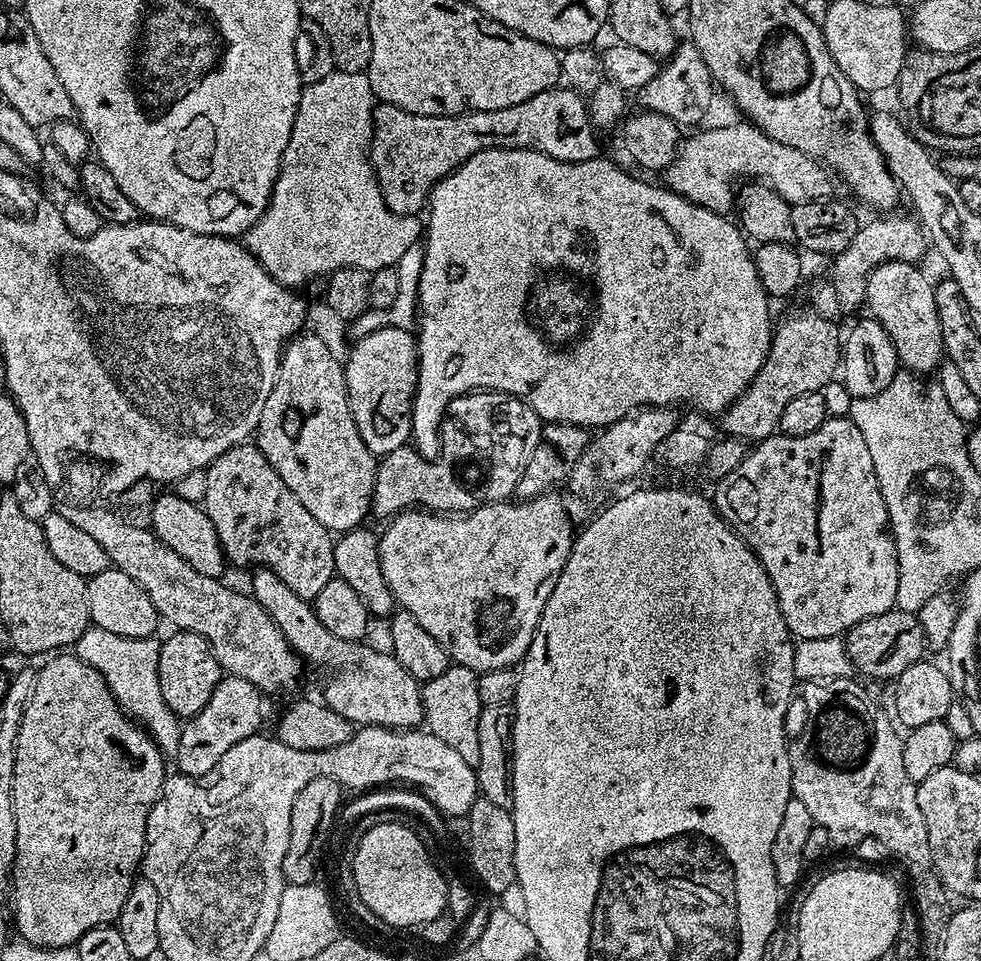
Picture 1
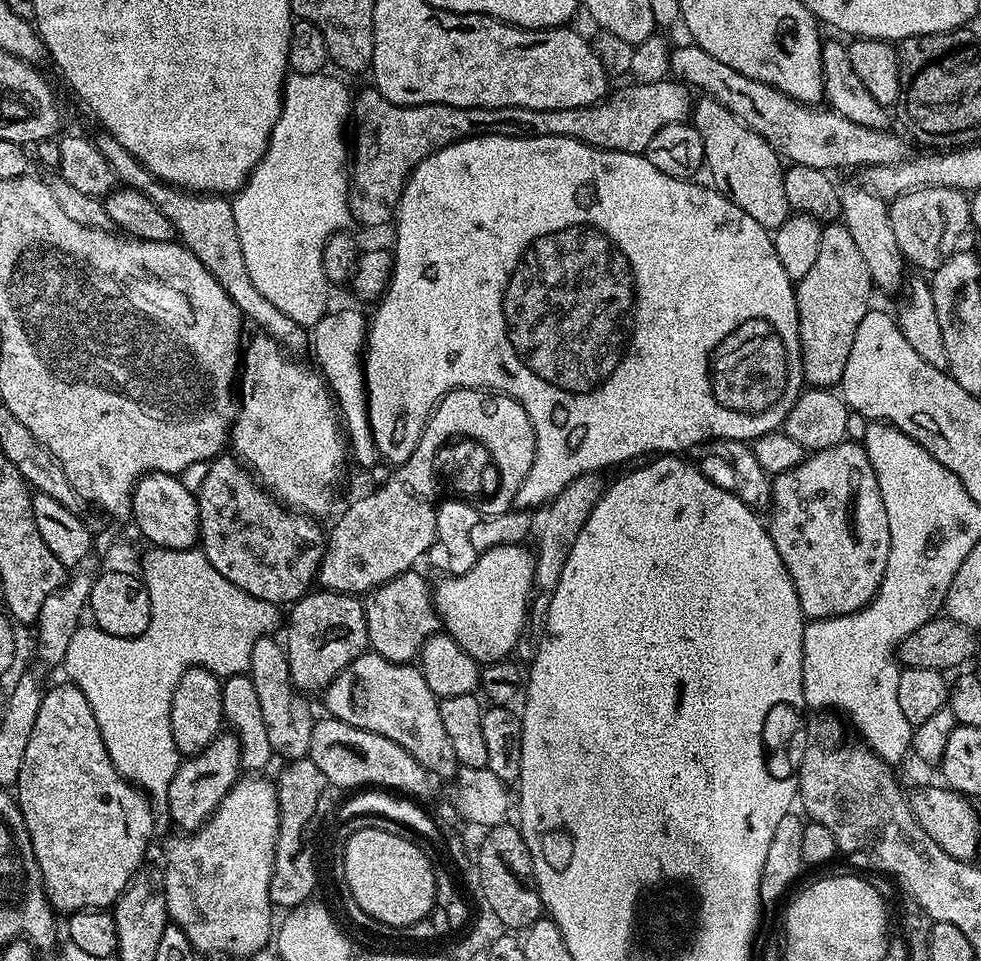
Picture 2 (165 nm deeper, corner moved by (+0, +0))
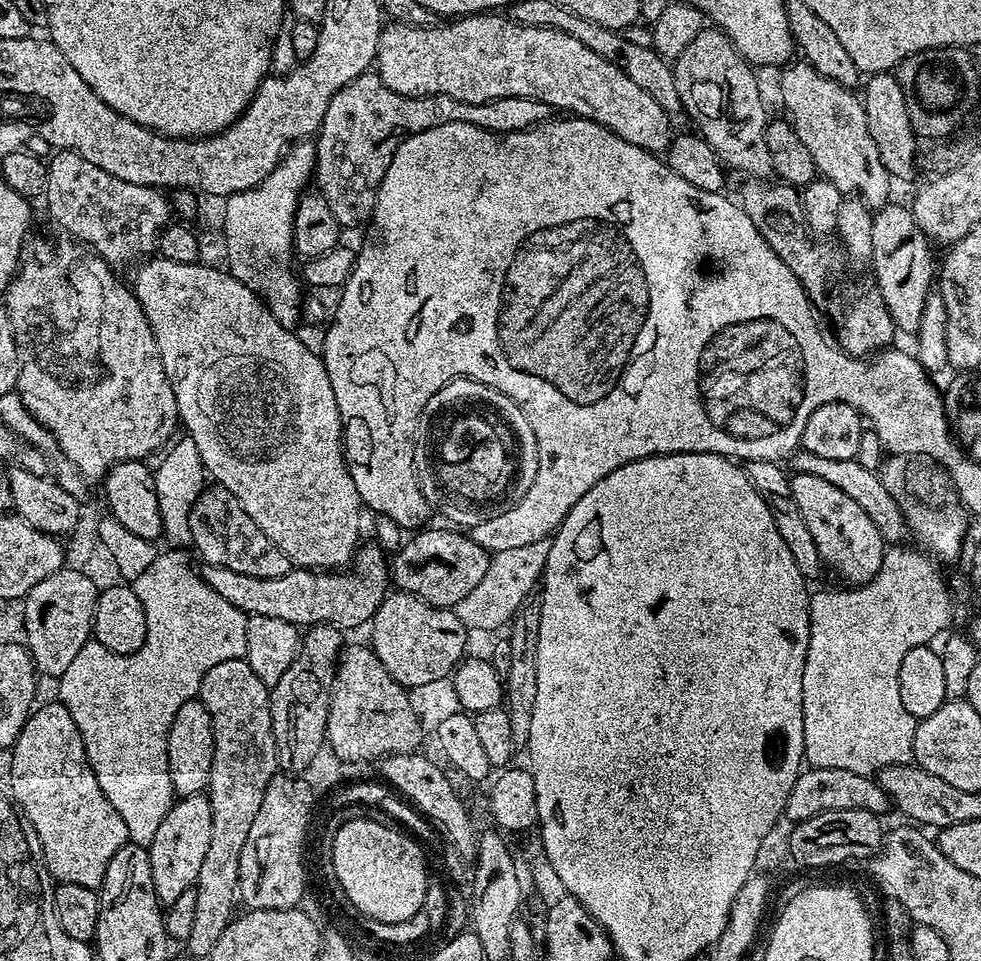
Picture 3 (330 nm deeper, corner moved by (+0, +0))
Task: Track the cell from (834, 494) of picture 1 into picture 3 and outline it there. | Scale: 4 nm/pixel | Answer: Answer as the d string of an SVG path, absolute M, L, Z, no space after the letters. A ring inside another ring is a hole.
M796 472L791 481L794 502L798 502L802 518L806 518L806 527L814 538L814 546L818 546L823 567L833 568L845 580L845 585L869 584L882 566L886 545L878 526L870 522L866 510L862 510L850 494L842 494L838 486L830 486L830 482L814 478L814 474Z

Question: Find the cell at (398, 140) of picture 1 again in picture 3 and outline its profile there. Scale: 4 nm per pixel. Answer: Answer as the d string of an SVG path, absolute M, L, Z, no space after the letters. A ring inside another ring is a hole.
M369 70L351 80L342 90L338 90L334 98L330 98L330 106L326 106L326 114L314 140L316 146L314 184L320 187L317 188L318 194L324 199L326 206L330 206L330 214L334 214L341 229L356 228L359 224L364 226L371 221L372 211L376 205L376 191L386 174L386 166L390 166L390 158L398 150L405 136L413 136L434 126L446 126L450 122L466 122L470 126L478 126L482 130L501 134L524 132L528 128L534 128L537 124L553 119L553 116L553 108L546 102L538 102L534 98L498 98L485 104L467 104L449 96L403 96L387 88L379 75Z

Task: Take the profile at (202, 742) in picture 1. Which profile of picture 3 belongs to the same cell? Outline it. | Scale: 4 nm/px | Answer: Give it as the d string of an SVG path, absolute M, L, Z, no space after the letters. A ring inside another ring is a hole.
M204 794L177 799L166 818L162 818L162 826L158 826L154 842L147 848L150 870L154 874L154 890L161 905L172 905L183 892L195 888L198 870L202 870L206 850L210 847L211 825L210 802Z

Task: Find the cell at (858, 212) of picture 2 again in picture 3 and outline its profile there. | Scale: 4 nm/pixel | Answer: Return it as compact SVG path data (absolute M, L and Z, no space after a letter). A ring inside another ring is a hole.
M792 62L783 69L780 76L780 96L784 99L784 108L790 115L792 129L802 138L802 146L810 150L810 158L814 158L817 173L828 180L845 194L863 200L867 208L879 210L889 203L892 192L893 177L888 175L886 166L878 154L878 146L874 146L874 138L870 138L870 126L866 126L866 110L861 97L853 89L844 88L828 76L818 74L814 66L806 62Z

